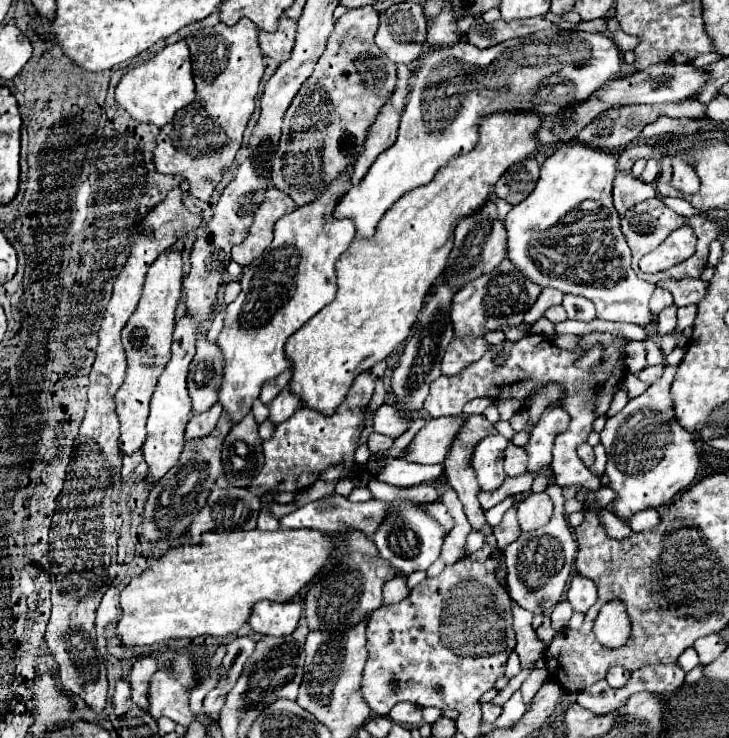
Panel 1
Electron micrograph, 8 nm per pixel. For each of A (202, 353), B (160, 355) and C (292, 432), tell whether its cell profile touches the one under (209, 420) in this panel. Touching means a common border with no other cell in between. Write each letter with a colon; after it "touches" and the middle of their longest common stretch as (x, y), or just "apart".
A: touches (207, 409)
B: apart
C: apart

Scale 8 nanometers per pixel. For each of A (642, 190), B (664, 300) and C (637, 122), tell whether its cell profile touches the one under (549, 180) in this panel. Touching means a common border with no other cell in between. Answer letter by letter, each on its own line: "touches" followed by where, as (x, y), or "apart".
A: touches (612, 196)
B: touches (649, 303)
C: touches (595, 146)

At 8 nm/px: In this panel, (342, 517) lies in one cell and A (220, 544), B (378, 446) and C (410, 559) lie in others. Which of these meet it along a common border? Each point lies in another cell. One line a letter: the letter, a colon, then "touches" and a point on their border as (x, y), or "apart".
A: touches (308, 529)
B: apart
C: touches (382, 520)

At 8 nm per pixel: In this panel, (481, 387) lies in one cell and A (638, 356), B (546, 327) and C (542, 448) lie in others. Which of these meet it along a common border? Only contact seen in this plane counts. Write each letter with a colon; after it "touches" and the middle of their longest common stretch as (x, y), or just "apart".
A: touches (624, 357)
B: touches (540, 334)
C: touches (561, 431)

